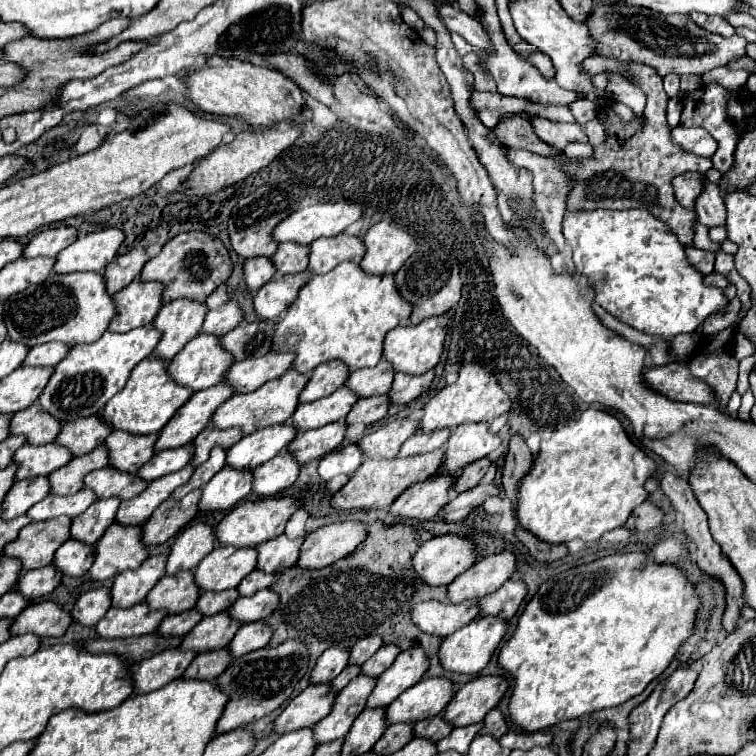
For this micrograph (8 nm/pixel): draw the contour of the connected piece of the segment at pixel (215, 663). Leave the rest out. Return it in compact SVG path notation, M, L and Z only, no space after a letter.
M219 648L219 650L207 650L197 654L197 658L191 662L191 666L187 668L187 672L183 674L183 678L199 678L199 680L213 680L219 674L223 674L227 670L227 666L231 664L231 654L229 648Z

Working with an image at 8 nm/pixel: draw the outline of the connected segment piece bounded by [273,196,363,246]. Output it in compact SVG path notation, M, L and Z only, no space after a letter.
M313 196L305 197L300 203L297 211L293 212L289 218L285 218L275 230L273 238L277 242L297 242L309 246L313 240L323 238L323 236L337 236L341 234L349 224L359 220L363 216L363 208L355 202L349 200L339 200L339 202L320 202Z

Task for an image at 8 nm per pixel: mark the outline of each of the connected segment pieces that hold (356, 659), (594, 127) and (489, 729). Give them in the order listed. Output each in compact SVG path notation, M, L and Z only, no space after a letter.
M363 638L359 640L353 648L351 648L351 656L349 656L349 664L363 664L367 662L379 648L383 646L381 638Z
M593 119L587 124L584 124L585 131L587 132L588 143L593 147L601 144L605 139L605 130L604 126L597 121L597 119Z
M491 710L487 716L485 716L485 726L481 730L481 734L491 734L495 738L501 738L503 734L509 732L509 724L503 716L501 710Z

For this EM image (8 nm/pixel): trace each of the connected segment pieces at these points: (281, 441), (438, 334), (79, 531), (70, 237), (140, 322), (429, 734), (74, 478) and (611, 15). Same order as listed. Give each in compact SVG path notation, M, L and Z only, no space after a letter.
M285 422L283 426L269 426L265 430L257 430L249 436L243 436L235 446L227 450L227 466L239 470L253 470L271 460L281 450L285 450L295 436L297 428L291 422Z
M425 318L419 324L397 326L385 336L385 352L383 358L395 366L395 372L403 374L425 374L427 370L435 368L443 354L443 344L447 336L447 326L439 324L439 318Z
M105 498L91 504L81 516L73 520L71 538L87 544L95 544L105 534L107 526L115 522L119 504L121 504L121 498Z
M59 224L57 228L47 228L39 232L31 242L25 246L23 258L37 258L37 256L57 256L63 248L77 240L77 228Z
M133 280L127 288L117 292L115 306L119 314L111 320L111 332L129 332L139 326L147 326L159 314L163 286L161 282L143 282Z
M435 716L435 718L425 718L421 722L415 724L415 736L425 736L425 738L435 738L441 740L445 736L449 736L449 732L453 730L451 722L443 720L443 716Z
M105 444L97 446L95 450L91 450L85 456L71 458L71 462L67 462L65 466L61 466L59 470L49 474L51 494L59 494L59 496L75 494L77 490L83 488L83 478L89 472L93 472L97 468L105 468L107 464L109 464L109 452L105 450Z
M597 4L595 12L589 16L587 26L591 28L591 36L597 40L597 50L601 56L605 58L617 58L617 60L633 60L639 64L647 64L651 68L657 70L659 76L667 76L671 72L675 74L705 74L717 66L727 66L731 60L743 58L745 56L745 38L743 36L731 36L731 38L723 38L717 34L711 34L707 30L703 30L701 26L697 26L691 16L683 16L683 14L659 14L655 10L647 10L647 8L629 8L629 6L605 6L605 4Z

